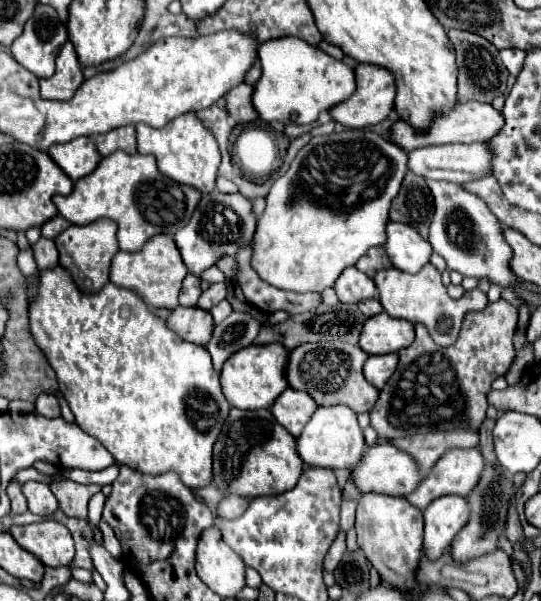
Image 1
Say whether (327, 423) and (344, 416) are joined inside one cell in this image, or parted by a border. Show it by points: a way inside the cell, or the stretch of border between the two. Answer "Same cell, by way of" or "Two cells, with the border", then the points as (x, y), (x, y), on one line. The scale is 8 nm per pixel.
Same cell, by way of (335, 424)

